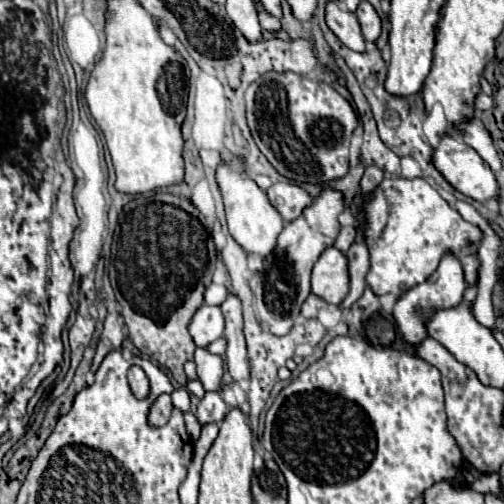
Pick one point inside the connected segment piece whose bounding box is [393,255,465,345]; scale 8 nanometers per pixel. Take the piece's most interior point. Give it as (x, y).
(444, 289)

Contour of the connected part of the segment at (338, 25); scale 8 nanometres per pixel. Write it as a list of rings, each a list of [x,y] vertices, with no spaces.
[[[327,3],[327,25],[343,45],[357,53],[365,51],[365,39],[361,35],[359,21],[351,11],[345,11],[341,3]]]

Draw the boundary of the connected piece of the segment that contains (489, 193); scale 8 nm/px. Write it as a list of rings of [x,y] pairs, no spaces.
[[[441,135],[439,145],[433,149],[435,169],[447,179],[447,183],[451,187],[455,187],[465,197],[471,197],[471,199],[475,199],[479,203],[495,199],[499,187],[497,187],[497,179],[495,179],[493,171],[489,169],[489,165],[479,157],[479,153],[473,147],[469,147],[465,141],[455,141],[455,139],[459,139],[459,137]]]

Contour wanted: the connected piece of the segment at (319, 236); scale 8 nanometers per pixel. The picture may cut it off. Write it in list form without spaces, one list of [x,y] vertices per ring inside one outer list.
[[[323,189],[319,197],[303,209],[303,213],[291,221],[279,235],[277,245],[269,261],[265,261],[261,277],[255,277],[251,283],[251,289],[255,293],[255,309],[259,315],[259,321],[269,325],[269,331],[273,335],[287,335],[293,327],[295,317],[299,315],[299,309],[303,301],[309,297],[311,287],[311,269],[319,255],[333,245],[337,233],[339,233],[339,221],[337,217],[345,211],[345,197],[337,189]]]

